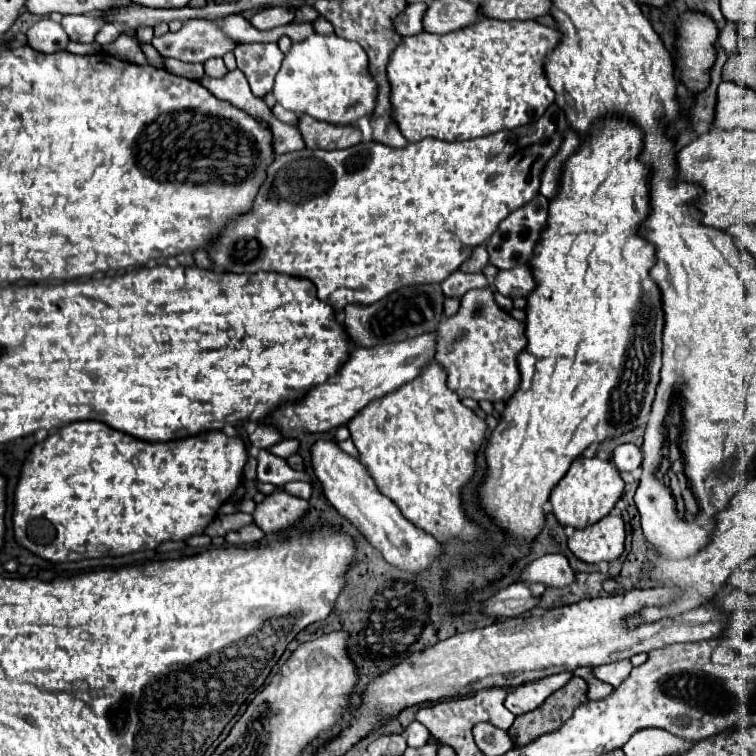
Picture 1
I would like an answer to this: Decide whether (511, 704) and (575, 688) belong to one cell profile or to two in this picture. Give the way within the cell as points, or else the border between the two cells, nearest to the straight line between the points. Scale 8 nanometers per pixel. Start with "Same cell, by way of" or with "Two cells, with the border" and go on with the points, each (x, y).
Two cells, with the border (516, 716), (538, 709), (554, 691), (566, 685), (573, 677), (573, 674)

